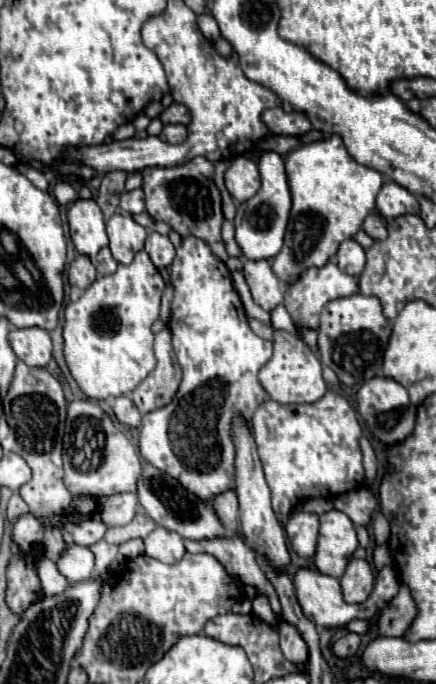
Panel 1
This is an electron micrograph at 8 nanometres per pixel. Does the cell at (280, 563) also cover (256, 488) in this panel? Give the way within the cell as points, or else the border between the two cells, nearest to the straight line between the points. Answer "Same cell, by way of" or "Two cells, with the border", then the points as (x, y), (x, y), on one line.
Same cell, by way of (273, 549), (270, 524)

